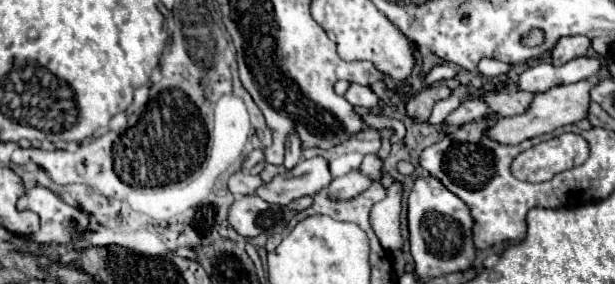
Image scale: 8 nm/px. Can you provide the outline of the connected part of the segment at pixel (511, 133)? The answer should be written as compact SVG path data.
M593 79L591 81L579 81L579 83L573 83L573 85L557 85L557 87L551 87L549 91L545 91L545 93L535 93L533 101L529 103L525 113L513 115L513 117L499 117L497 123L491 125L485 131L485 135L491 141L497 141L501 145L517 145L517 143L521 143L525 139L551 133L557 127L577 123L579 119L587 117L591 85L593 85Z

